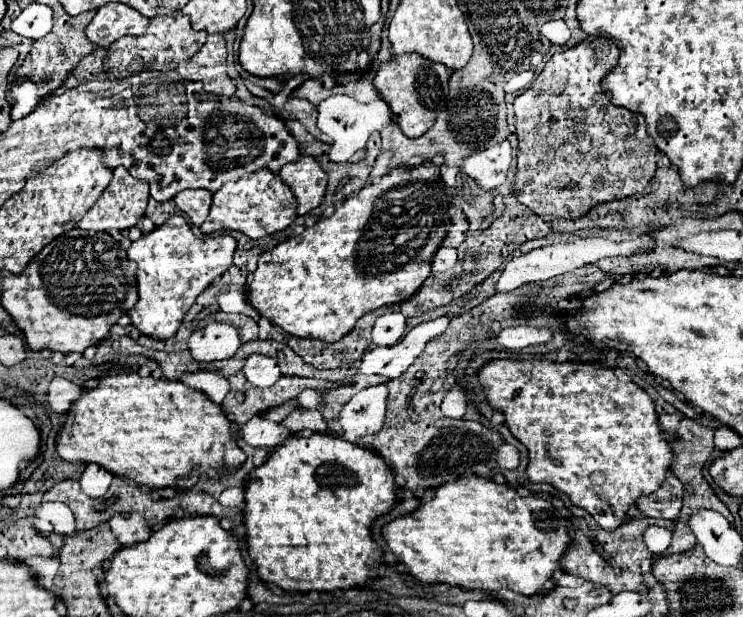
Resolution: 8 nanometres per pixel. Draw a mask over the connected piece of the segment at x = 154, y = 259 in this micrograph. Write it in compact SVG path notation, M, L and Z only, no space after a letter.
M181 215L169 217L161 227L133 241L127 249L127 257L137 263L139 301L127 311L131 323L153 339L173 337L197 295L231 267L235 247L237 243L231 235L199 239Z

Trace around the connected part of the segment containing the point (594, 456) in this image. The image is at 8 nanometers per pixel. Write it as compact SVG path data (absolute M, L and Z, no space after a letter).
M493 359L479 369L477 377L489 407L505 415L509 431L529 451L527 479L531 483L553 485L577 507L583 507L603 529L621 525L637 497L657 491L663 483L673 453L657 425L653 399L637 383L621 381L613 369L575 361Z

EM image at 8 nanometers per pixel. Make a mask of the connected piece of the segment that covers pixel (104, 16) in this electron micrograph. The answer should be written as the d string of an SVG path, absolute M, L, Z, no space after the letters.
M107 3L97 9L97 15L87 25L85 33L91 43L107 49L123 35L143 35L147 25L149 19L145 15L139 15L139 11L135 11L133 7L127 7L123 3Z

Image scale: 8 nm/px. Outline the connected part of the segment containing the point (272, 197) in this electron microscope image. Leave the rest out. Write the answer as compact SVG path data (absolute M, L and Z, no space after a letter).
M259 169L251 175L241 177L235 183L227 183L223 189L213 193L211 211L201 225L203 233L213 233L221 229L235 229L245 233L251 239L261 239L265 235L273 235L277 231L283 231L297 219L297 199L287 187L287 183L281 181L279 173Z

